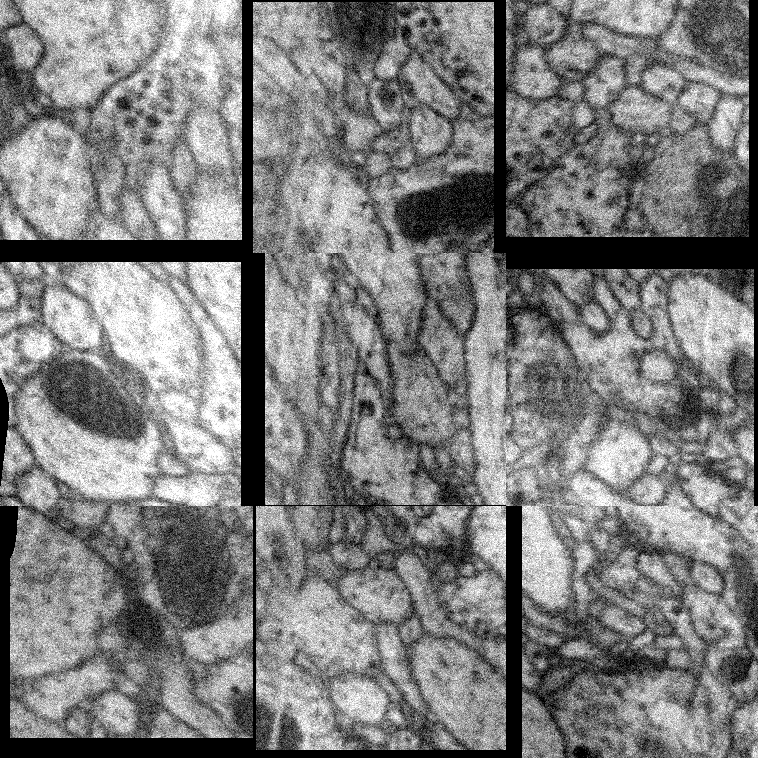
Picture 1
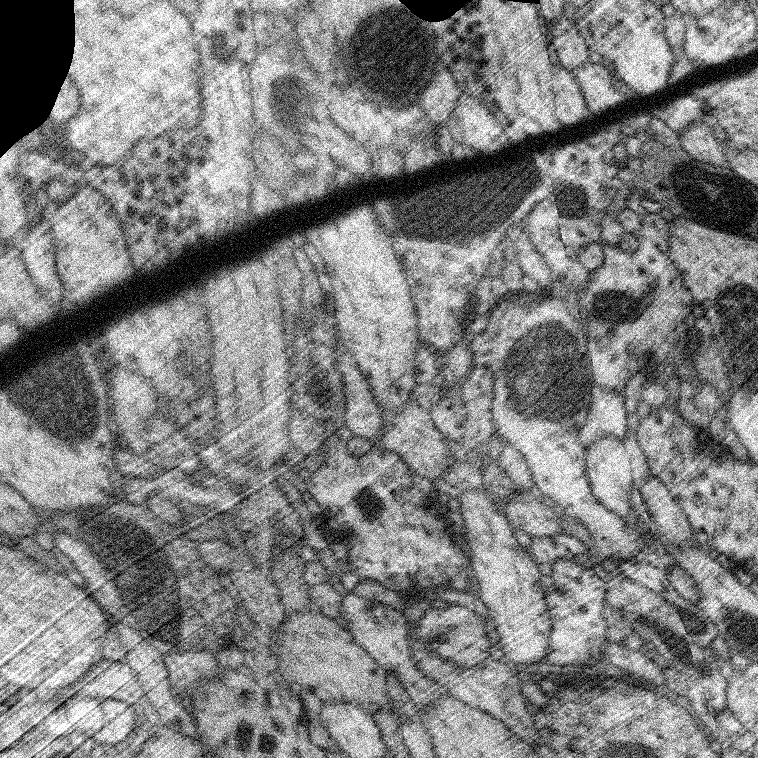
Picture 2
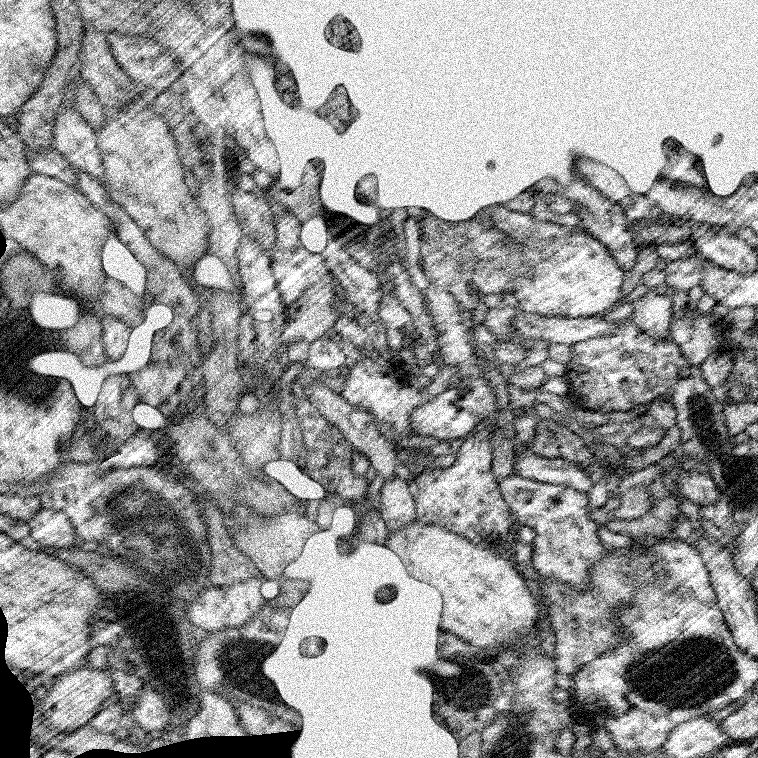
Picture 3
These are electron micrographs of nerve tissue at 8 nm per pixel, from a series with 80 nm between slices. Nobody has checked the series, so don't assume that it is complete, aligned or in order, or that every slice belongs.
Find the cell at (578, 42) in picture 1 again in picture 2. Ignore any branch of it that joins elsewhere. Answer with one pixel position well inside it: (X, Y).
(602, 98)

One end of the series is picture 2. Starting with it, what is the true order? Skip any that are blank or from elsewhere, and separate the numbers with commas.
2, 1, 3

